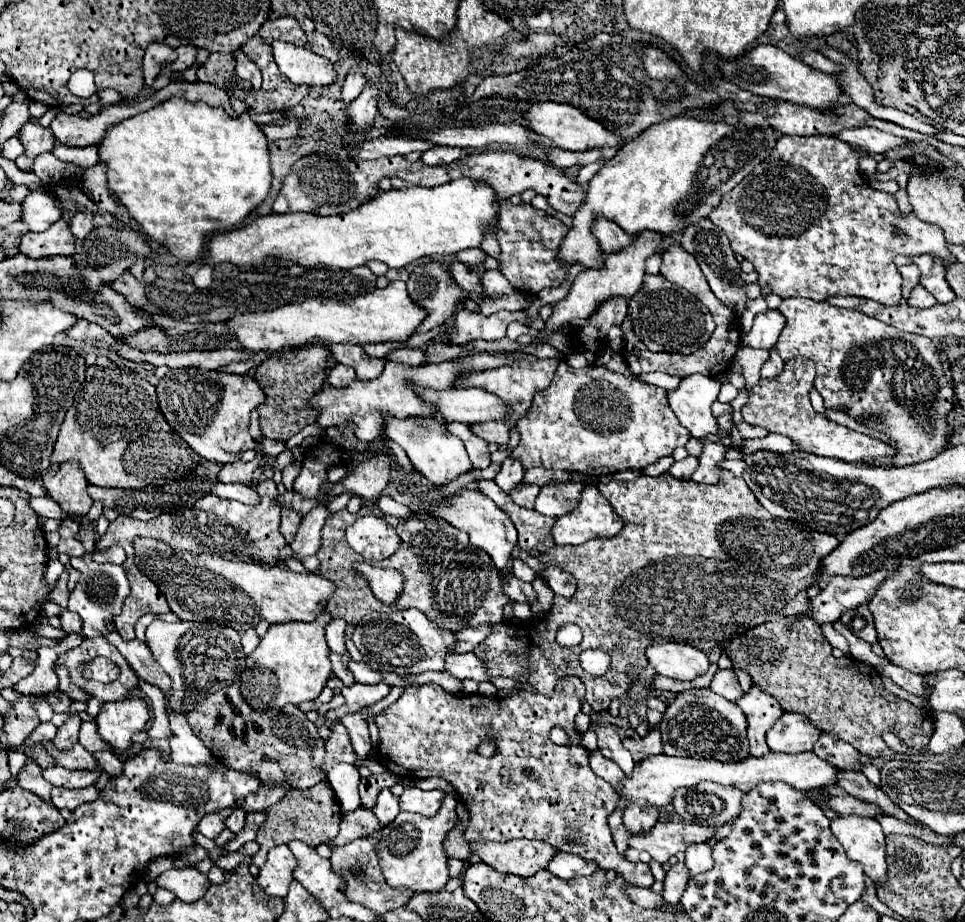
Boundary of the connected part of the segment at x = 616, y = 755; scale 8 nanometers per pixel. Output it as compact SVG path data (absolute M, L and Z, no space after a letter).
M591 722L589 730L593 730L593 732L597 734L599 750L601 750L601 754L603 754L605 758L617 762L619 768L621 768L625 774L633 772L635 762L633 762L633 758L629 756L629 752L623 748L621 738L617 736L617 732L615 732L611 726L601 726L601 724L597 724L597 722Z

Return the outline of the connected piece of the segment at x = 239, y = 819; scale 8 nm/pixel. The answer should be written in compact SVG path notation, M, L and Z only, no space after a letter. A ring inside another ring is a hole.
M237 808L237 812L233 812L229 818L227 818L227 824L225 824L231 832L241 832L241 828L245 826L245 810L243 808Z

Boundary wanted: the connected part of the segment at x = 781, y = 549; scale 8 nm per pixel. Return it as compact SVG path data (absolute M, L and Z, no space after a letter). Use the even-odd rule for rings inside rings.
M725 470L719 478L717 484L713 486L707 486L707 484L697 484L693 480L677 480L673 478L671 474L661 474L657 478L651 478L651 476L639 476L637 480L633 482L609 482L609 484L597 484L599 492L611 500L611 506L621 514L621 518L625 520L625 526L623 526L623 532L619 532L615 538L593 538L581 546L553 546L551 550L547 550L543 556L537 558L537 564L535 564L535 558L533 556L527 556L527 552L519 552L519 558L535 570L537 578L543 578L543 570L547 566L559 566L561 570L569 572L571 576L575 576L577 580L577 590L571 598L563 598L563 596L555 596L553 598L553 606L549 610L549 618L539 622L539 620L531 620L531 622L513 622L513 624L505 624L505 622L499 622L499 624L493 624L491 626L491 634L473 650L477 658L481 658L487 666L487 674L497 678L497 676L505 676L505 678L515 678L519 684L529 684L533 686L537 692L541 694L551 694L557 680L563 678L563 676L577 676L583 684L585 684L585 698L589 702L589 706L595 710L595 712L601 712L601 710L609 710L609 704L613 698L617 696L625 696L627 692L627 684L631 678L639 678L641 672L645 670L647 666L647 656L645 656L645 648L649 644L661 644L661 642L679 642L679 644L691 644L703 652L711 650L711 648L717 648L717 646L723 646L727 644L729 640L733 640L735 636L759 626L759 624L765 624L769 620L775 620L775 614L785 606L785 602L789 598L793 598L797 592L801 590L807 590L809 586L817 584L817 568L819 568L819 562L823 556L827 556L831 550L835 550L839 546L839 540L835 536L829 536L829 534L819 534L815 530L807 530L805 526L801 528L801 524L793 522L793 520L783 520L783 518L775 518L771 516L761 504L759 500L753 496L753 492L749 492L747 484L743 478L739 476L733 476L729 470ZM711 562L723 562L723 566L709 566ZM567 622L575 622L577 626L581 626L583 630L583 642L575 648L563 648L555 642L555 632L561 624L567 624ZM585 648L607 648L609 656L611 656L611 666L607 670L605 676L591 676L587 674L581 666L579 666L579 654L581 650Z

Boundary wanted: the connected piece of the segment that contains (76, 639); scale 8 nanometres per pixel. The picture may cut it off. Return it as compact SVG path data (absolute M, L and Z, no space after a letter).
M67 634L59 644L55 644L53 648L39 648L39 658L37 664L33 668L33 672L25 678L21 678L13 690L19 694L45 694L45 692L53 692L59 686L57 674L53 670L57 658L61 654L65 654L67 650L75 648L77 644L81 644L83 636L81 634Z

